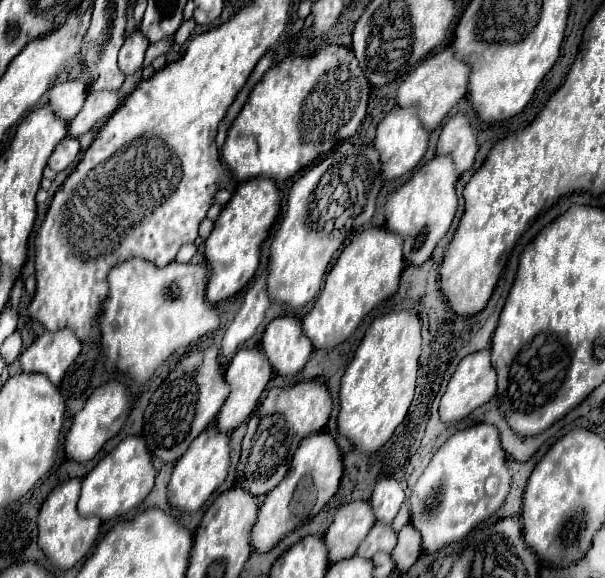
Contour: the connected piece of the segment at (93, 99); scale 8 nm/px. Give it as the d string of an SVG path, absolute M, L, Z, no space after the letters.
M109 90L89 92L85 106L69 122L69 136L81 138L83 134L87 134L99 122L99 118L107 118L109 112L113 112L115 106L117 106L117 94L115 92L109 92Z

